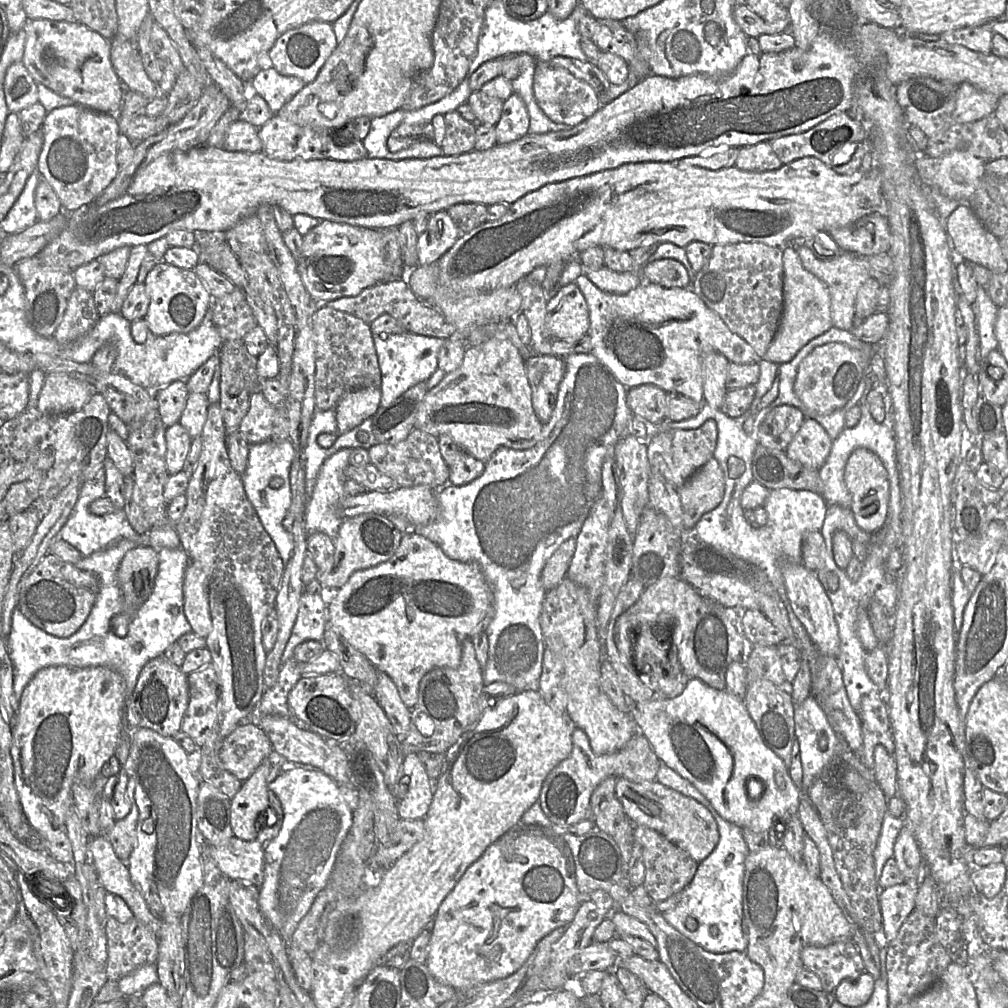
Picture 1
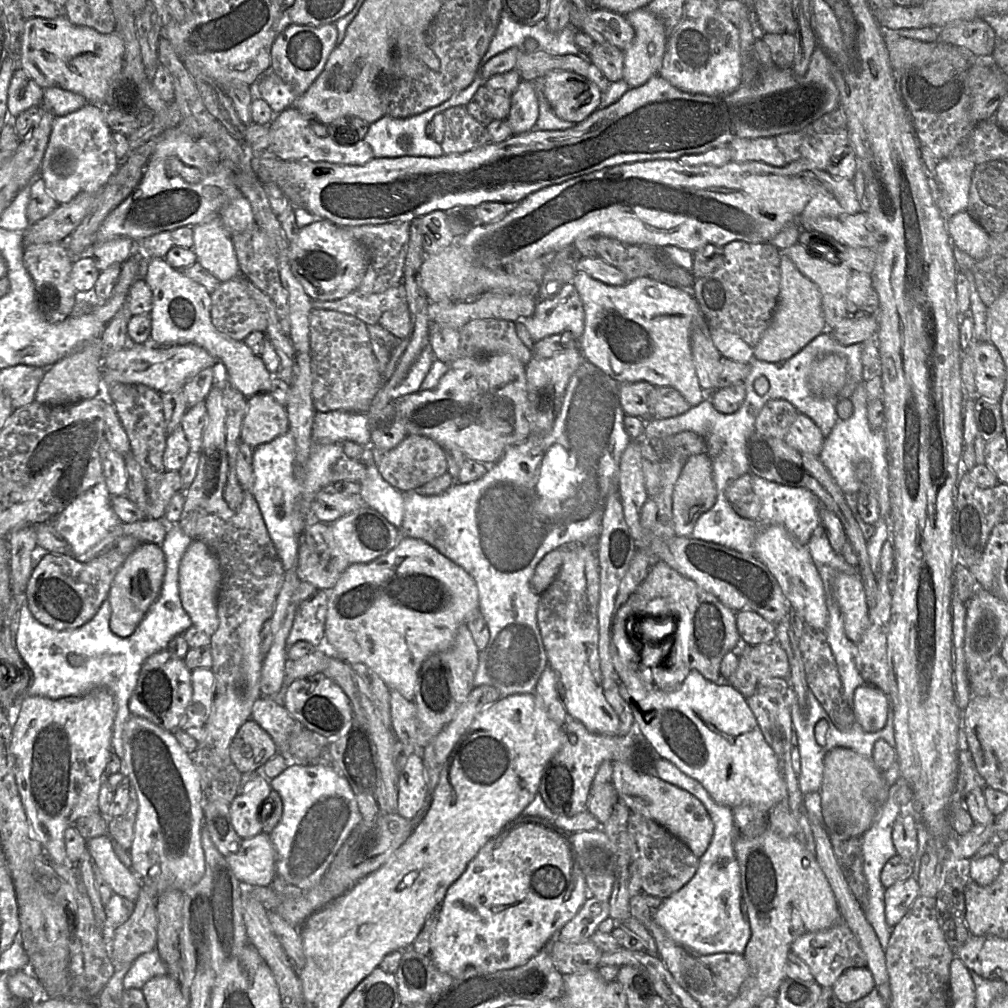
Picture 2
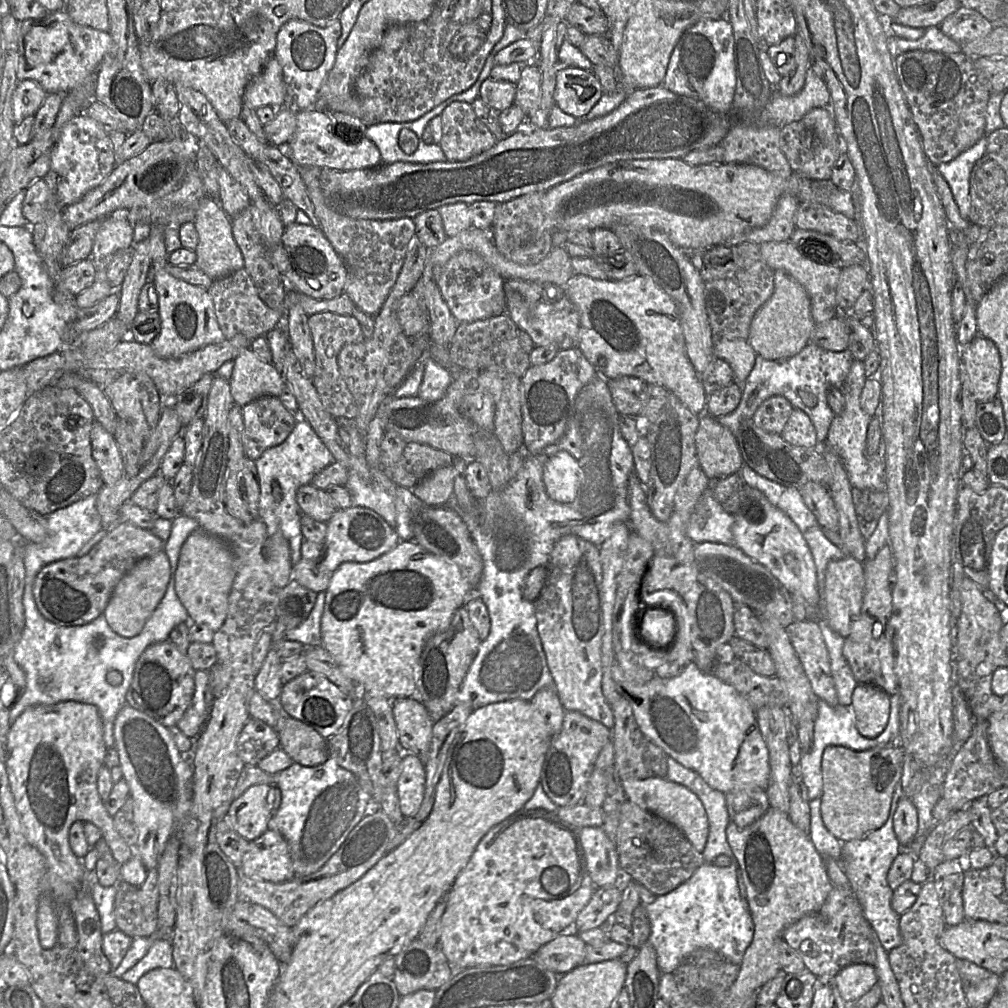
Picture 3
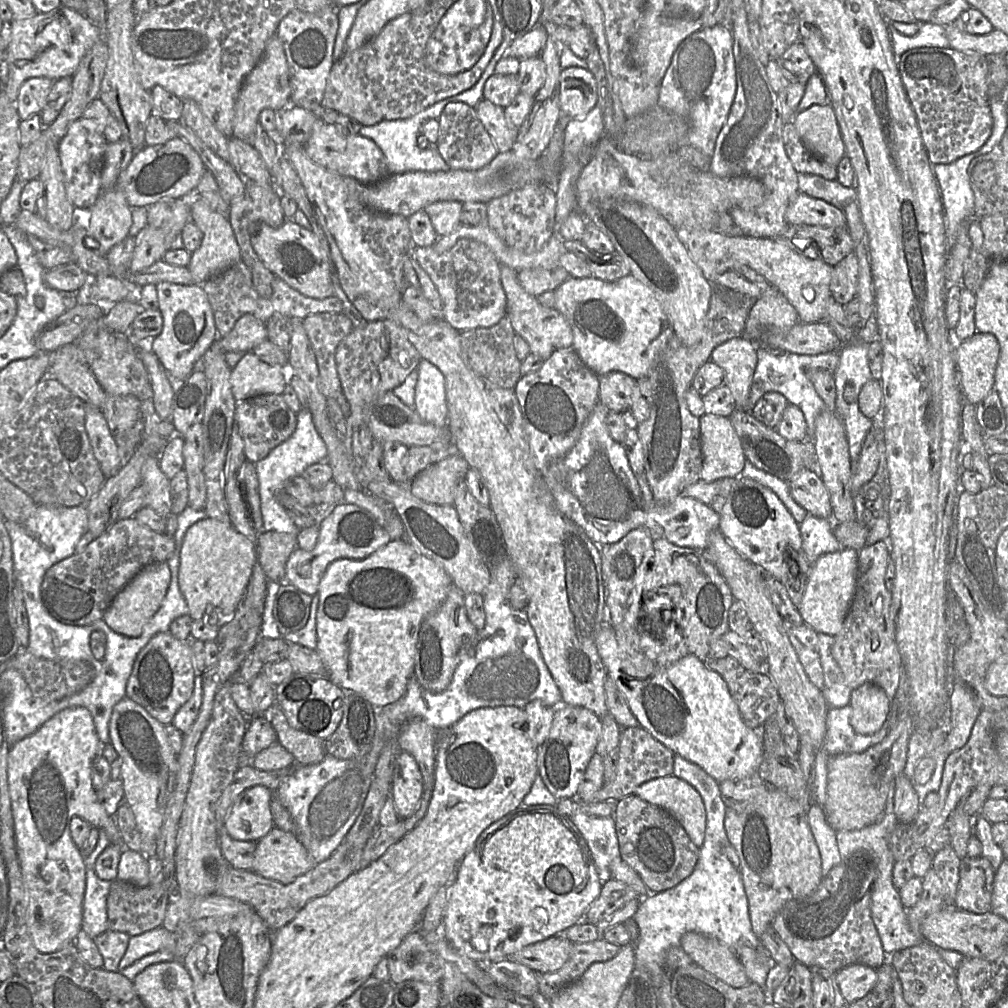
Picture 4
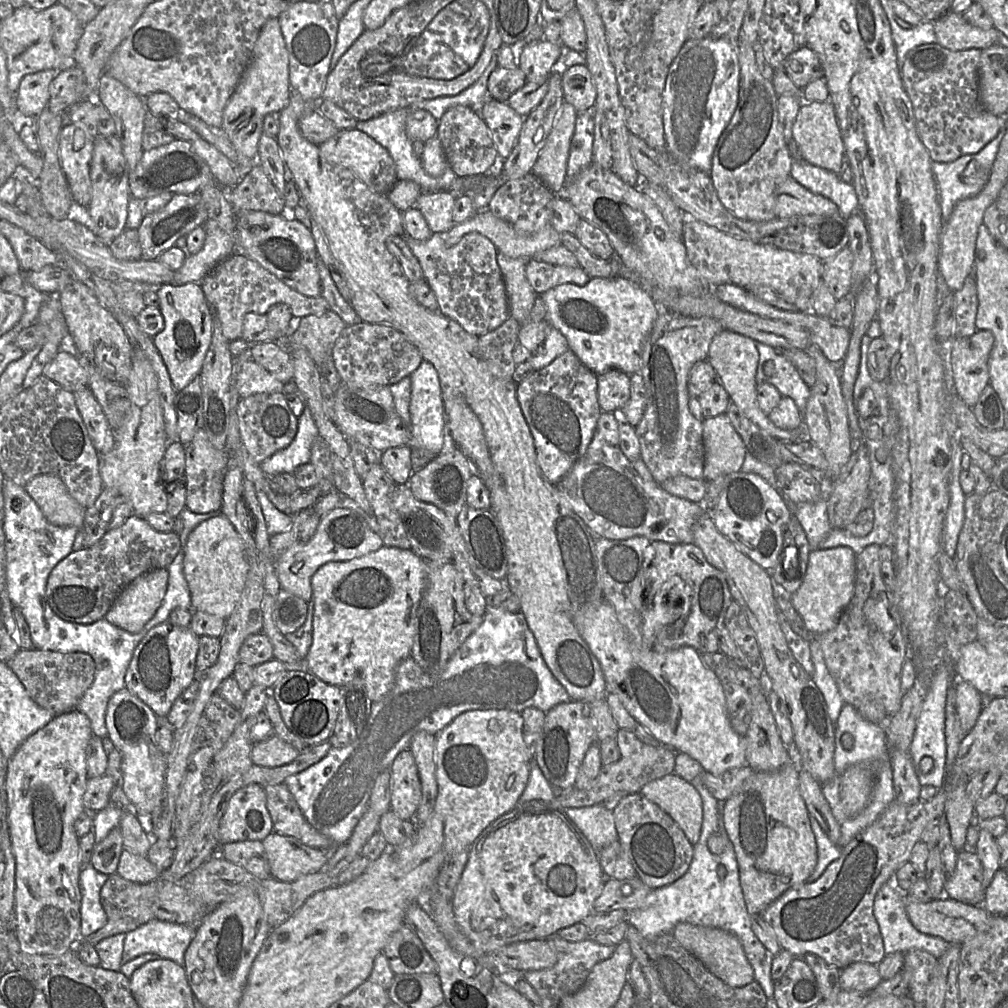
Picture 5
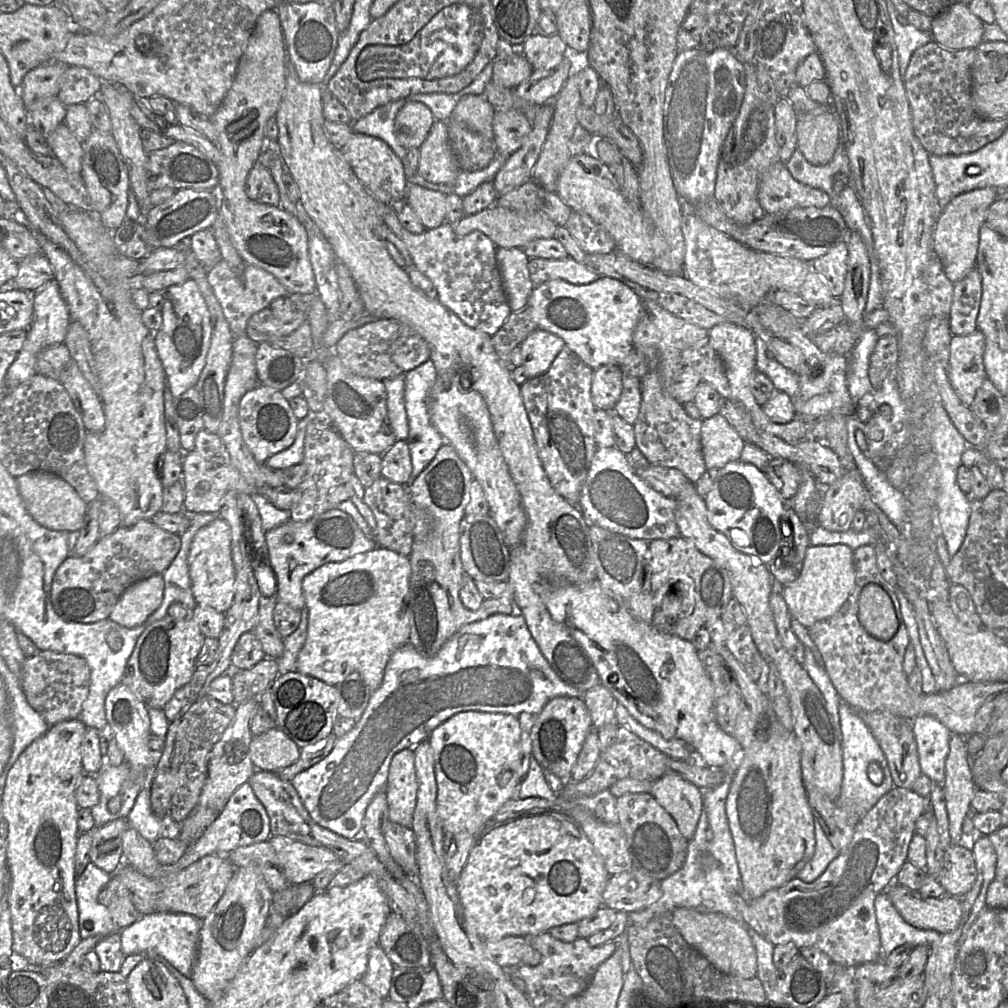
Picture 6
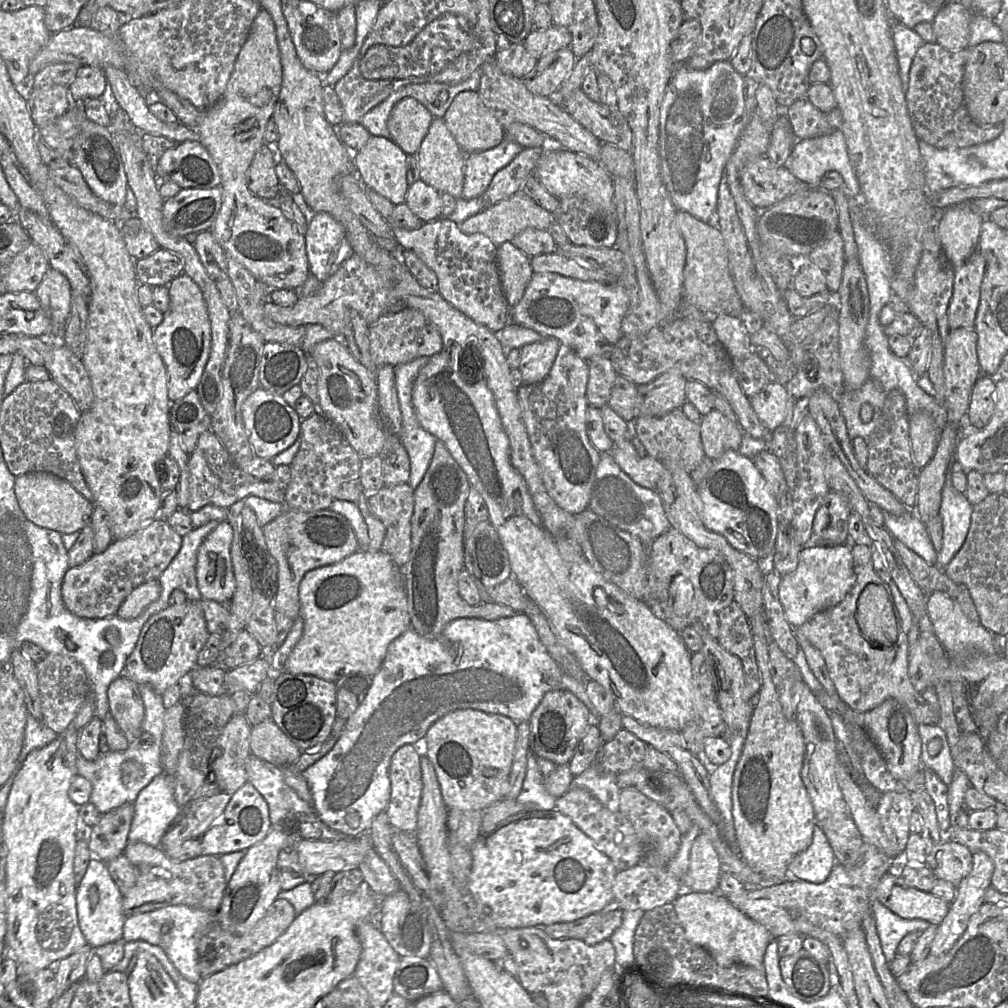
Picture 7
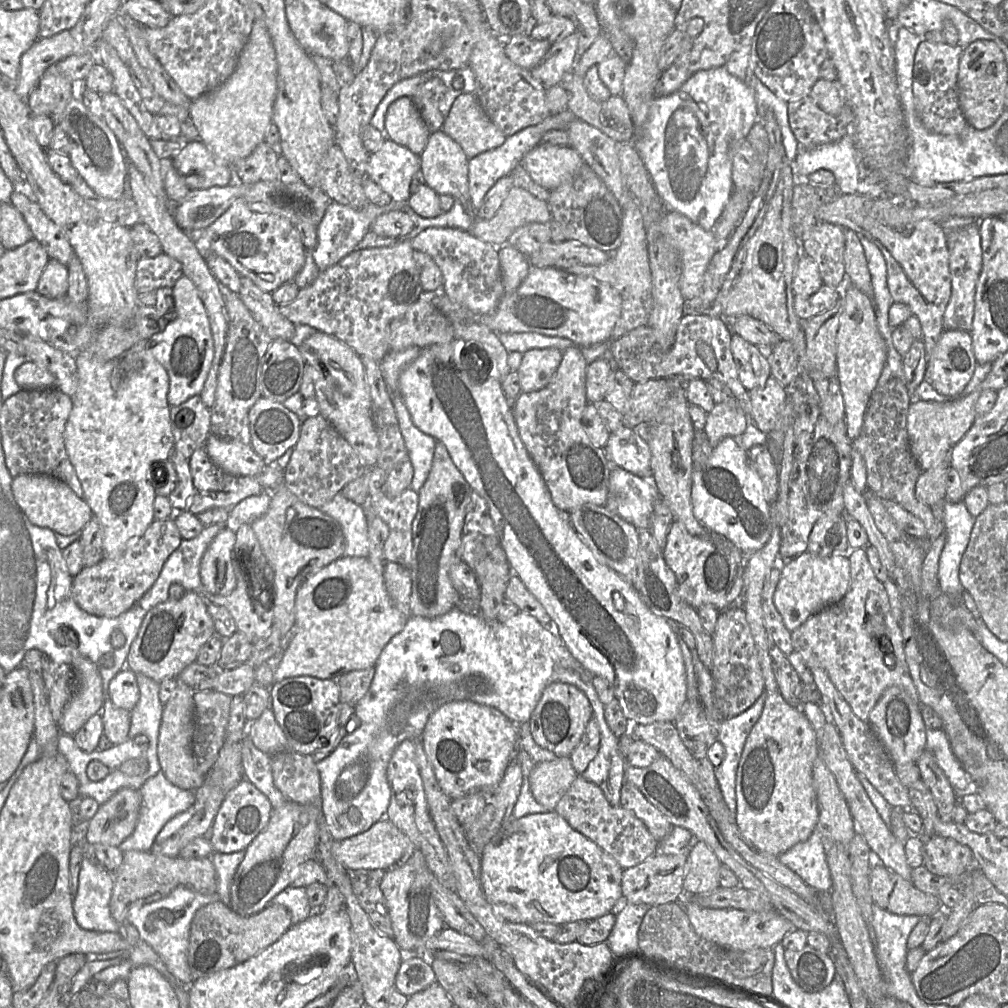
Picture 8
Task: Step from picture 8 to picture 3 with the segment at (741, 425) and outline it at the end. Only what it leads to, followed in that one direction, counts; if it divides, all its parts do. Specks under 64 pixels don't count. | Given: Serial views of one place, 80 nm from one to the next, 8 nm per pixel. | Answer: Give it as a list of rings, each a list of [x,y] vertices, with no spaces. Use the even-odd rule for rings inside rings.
[[[709,413],[698,416],[699,426],[694,440],[700,468],[710,480],[739,473],[744,461],[735,435]]]

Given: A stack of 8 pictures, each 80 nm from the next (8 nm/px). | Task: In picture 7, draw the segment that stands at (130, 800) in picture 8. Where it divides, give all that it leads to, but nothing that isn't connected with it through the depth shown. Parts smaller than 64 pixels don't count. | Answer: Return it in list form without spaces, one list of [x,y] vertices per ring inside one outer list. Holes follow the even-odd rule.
[[[125,803],[100,816],[91,829],[88,846],[92,855],[108,862],[124,854],[134,816],[134,803]]]

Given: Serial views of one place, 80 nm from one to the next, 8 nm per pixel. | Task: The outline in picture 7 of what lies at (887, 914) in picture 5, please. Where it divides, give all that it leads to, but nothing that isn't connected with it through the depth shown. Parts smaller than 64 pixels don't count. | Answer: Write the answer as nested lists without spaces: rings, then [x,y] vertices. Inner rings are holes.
[[[873,900],[874,915],[880,943],[888,963],[897,956],[897,948],[901,940],[912,932],[923,932],[931,923],[920,919],[907,920],[893,913],[880,901]]]

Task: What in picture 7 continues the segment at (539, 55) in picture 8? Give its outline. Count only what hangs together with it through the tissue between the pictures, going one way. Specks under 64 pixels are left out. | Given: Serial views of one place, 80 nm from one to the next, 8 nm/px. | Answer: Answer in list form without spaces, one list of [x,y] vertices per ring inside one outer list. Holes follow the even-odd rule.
[[[523,42],[513,43],[508,49],[499,50],[494,60],[504,74],[518,79],[524,79],[538,63],[538,59],[527,51]]]

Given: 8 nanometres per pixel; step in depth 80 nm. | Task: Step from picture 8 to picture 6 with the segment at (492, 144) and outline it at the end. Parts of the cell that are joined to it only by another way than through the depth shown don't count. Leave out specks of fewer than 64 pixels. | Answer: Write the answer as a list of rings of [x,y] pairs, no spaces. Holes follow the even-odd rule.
[[[468,94],[456,104],[452,118],[468,125],[486,138],[493,140],[495,110],[483,95]]]

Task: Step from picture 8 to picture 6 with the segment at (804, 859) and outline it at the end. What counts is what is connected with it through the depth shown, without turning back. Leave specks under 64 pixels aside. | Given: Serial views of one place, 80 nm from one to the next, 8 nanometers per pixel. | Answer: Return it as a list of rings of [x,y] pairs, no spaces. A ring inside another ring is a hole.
[[[814,819],[814,832],[816,840],[814,855],[795,877],[806,883],[814,882],[839,854],[816,819]]]

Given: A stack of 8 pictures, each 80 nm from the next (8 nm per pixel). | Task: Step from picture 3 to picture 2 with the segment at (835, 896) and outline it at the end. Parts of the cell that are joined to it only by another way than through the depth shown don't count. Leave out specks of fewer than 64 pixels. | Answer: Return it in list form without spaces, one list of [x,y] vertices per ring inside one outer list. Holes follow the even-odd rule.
[[[843,920],[826,930],[803,934],[792,943],[791,951],[808,965],[814,980],[821,987],[833,987],[845,970],[866,967],[867,963],[856,937]]]

